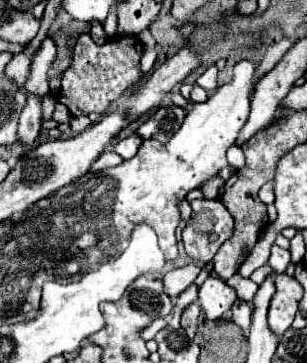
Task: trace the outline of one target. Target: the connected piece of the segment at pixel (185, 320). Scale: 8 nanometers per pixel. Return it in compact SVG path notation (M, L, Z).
M190 304L190 308L186 306L184 312L182 312L182 318L180 318L180 324L186 330L188 338L194 336L194 330L196 330L198 322L200 322L200 306L198 304Z

